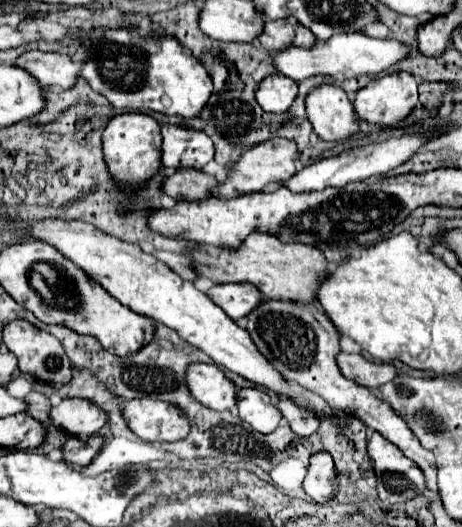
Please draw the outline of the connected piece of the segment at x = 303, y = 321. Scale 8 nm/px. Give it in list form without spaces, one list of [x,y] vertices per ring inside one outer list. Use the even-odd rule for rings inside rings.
[[[263,298],[261,304],[247,314],[247,332],[251,334],[251,340],[255,342],[259,352],[273,364],[275,370],[279,370],[287,380],[295,380],[299,386],[309,388],[311,392],[321,396],[333,410],[343,410],[343,412],[355,410],[357,418],[365,422],[365,426],[371,426],[383,438],[397,444],[397,448],[401,448],[403,454],[421,468],[421,472],[425,474],[427,490],[439,492],[433,454],[419,444],[417,436],[389,408],[387,402],[369,394],[369,390],[357,386],[353,380],[341,374],[335,362],[335,356],[339,352],[339,334],[329,322],[329,318],[315,304]]]

